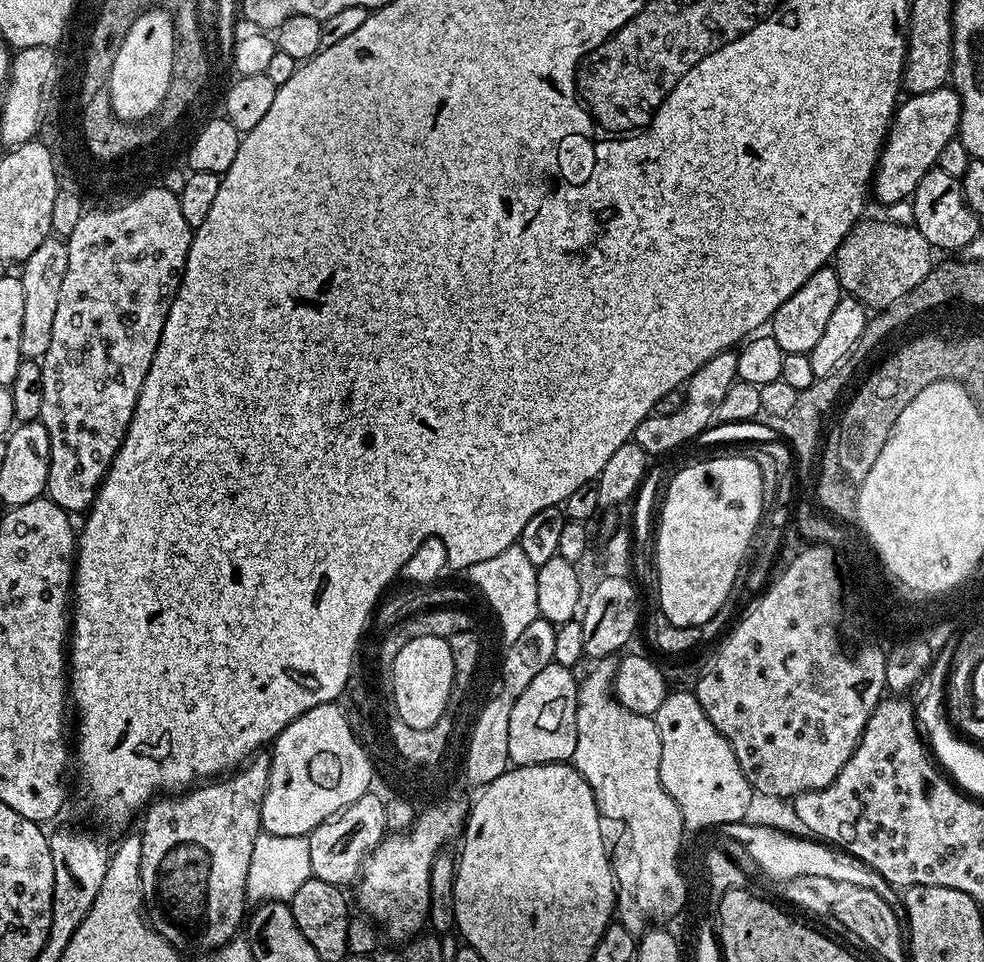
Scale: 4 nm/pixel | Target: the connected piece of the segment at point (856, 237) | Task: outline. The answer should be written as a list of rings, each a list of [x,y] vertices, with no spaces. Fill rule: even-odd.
[[[868,219],[857,220],[850,234],[846,234],[836,251],[834,267],[840,287],[847,295],[861,300],[869,310],[879,310],[894,306],[894,302],[910,294],[910,290],[930,274],[934,267],[934,249],[911,223]]]

